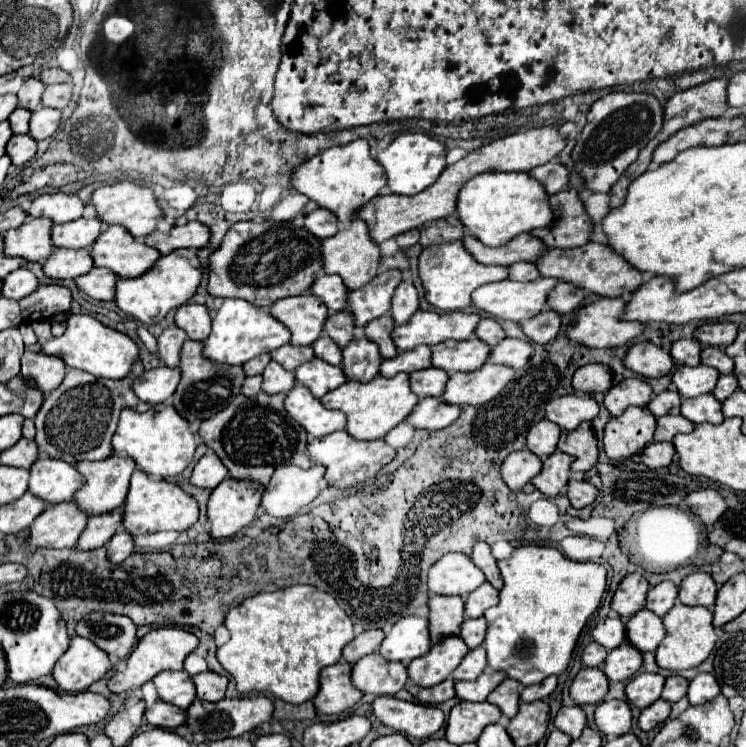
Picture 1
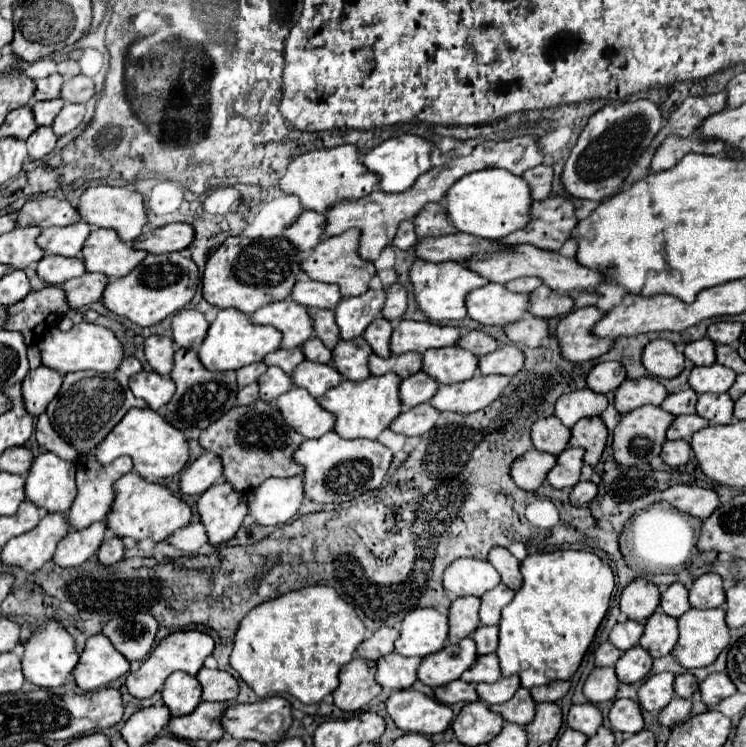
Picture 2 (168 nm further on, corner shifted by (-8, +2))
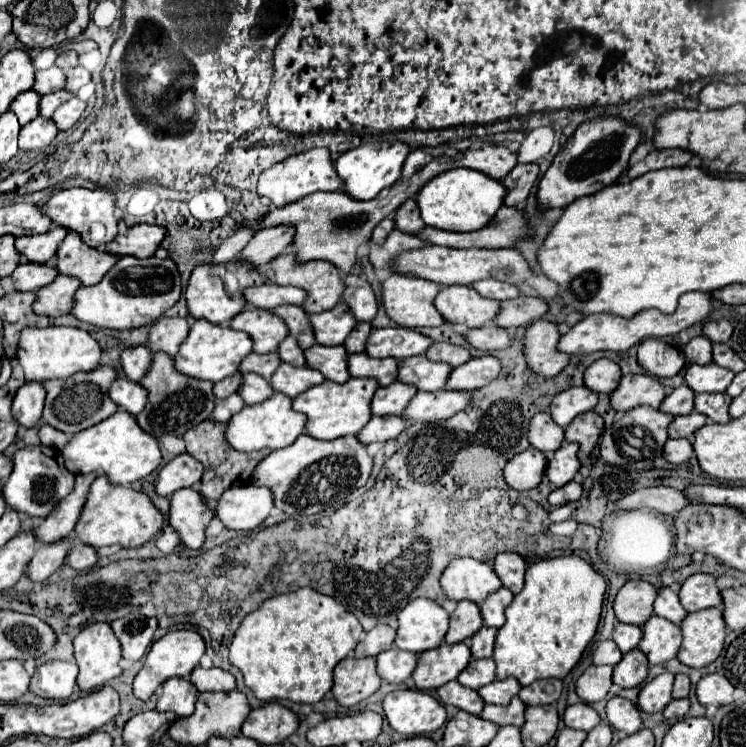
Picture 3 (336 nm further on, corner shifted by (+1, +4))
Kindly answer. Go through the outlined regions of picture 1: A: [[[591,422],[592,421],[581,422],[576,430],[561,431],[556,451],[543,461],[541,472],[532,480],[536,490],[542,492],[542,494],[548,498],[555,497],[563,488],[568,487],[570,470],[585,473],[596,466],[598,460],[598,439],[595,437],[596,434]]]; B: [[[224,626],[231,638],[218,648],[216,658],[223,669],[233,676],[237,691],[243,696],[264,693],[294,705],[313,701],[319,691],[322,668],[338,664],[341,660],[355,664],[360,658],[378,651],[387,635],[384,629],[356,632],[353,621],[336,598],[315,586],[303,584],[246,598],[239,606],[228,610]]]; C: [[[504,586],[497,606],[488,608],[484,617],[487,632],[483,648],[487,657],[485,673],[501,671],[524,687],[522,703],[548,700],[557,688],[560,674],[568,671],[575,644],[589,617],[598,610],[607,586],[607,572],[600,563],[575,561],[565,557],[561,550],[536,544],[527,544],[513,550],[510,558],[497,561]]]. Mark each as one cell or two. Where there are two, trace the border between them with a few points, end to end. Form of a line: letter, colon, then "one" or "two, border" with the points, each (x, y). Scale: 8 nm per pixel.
A: two, border (557, 449), (561, 449), (573, 459), (569, 467), (571, 469)
B: two, border (357, 632), (353, 639), (342, 649), (342, 659)
C: two, border (557, 676), (551, 674), (540, 682), (524, 686)

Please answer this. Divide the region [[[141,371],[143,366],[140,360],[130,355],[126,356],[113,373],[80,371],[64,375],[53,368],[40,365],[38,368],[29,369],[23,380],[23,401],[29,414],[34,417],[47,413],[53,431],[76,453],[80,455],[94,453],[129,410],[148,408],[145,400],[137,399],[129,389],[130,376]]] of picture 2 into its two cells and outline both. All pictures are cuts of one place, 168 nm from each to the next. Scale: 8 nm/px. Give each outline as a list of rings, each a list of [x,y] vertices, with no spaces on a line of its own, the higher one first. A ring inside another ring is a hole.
[[[129,355],[113,373],[80,371],[65,374],[57,396],[53,397],[46,408],[53,431],[76,453],[80,455],[94,453],[129,410],[148,408],[145,400],[137,399],[129,389],[130,376],[141,371],[143,366],[140,360]]]
[[[44,365],[29,369],[22,383],[22,395],[25,407],[34,417],[46,413],[53,397],[57,396],[63,385],[64,374]]]

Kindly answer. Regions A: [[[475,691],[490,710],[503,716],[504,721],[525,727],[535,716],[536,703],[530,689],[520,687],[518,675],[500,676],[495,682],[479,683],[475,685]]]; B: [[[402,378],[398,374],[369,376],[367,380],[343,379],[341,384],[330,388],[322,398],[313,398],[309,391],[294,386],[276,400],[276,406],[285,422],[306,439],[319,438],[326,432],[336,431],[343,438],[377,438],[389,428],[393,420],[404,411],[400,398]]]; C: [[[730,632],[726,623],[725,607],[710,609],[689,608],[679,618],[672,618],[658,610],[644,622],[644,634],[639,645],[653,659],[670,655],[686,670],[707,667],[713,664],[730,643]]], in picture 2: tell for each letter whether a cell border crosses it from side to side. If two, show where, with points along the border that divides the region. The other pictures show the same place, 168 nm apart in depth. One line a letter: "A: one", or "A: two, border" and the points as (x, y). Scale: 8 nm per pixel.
A: two, border (520, 687), (505, 701), (489, 705)
B: two, border (318, 399), (317, 401), (323, 407), (334, 413), (336, 418), (334, 430)
C: two, border (676, 618), (678, 637), (670, 654)

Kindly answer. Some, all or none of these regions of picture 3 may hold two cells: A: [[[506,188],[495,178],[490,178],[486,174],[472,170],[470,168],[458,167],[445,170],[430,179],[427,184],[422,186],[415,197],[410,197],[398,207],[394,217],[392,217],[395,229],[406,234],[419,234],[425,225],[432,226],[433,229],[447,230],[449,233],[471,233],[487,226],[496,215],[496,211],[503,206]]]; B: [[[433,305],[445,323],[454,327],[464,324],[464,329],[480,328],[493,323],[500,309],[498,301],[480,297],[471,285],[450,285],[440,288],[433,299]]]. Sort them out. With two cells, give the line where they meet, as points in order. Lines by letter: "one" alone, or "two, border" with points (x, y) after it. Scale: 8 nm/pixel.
A: two, border (415, 197), (416, 208), (424, 225)
B: one

